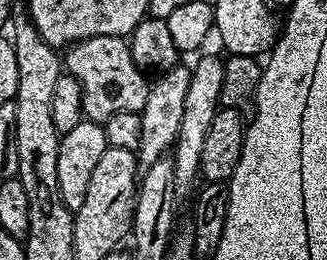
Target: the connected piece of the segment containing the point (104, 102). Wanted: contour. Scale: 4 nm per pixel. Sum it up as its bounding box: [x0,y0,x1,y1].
[63,35,150,124]

